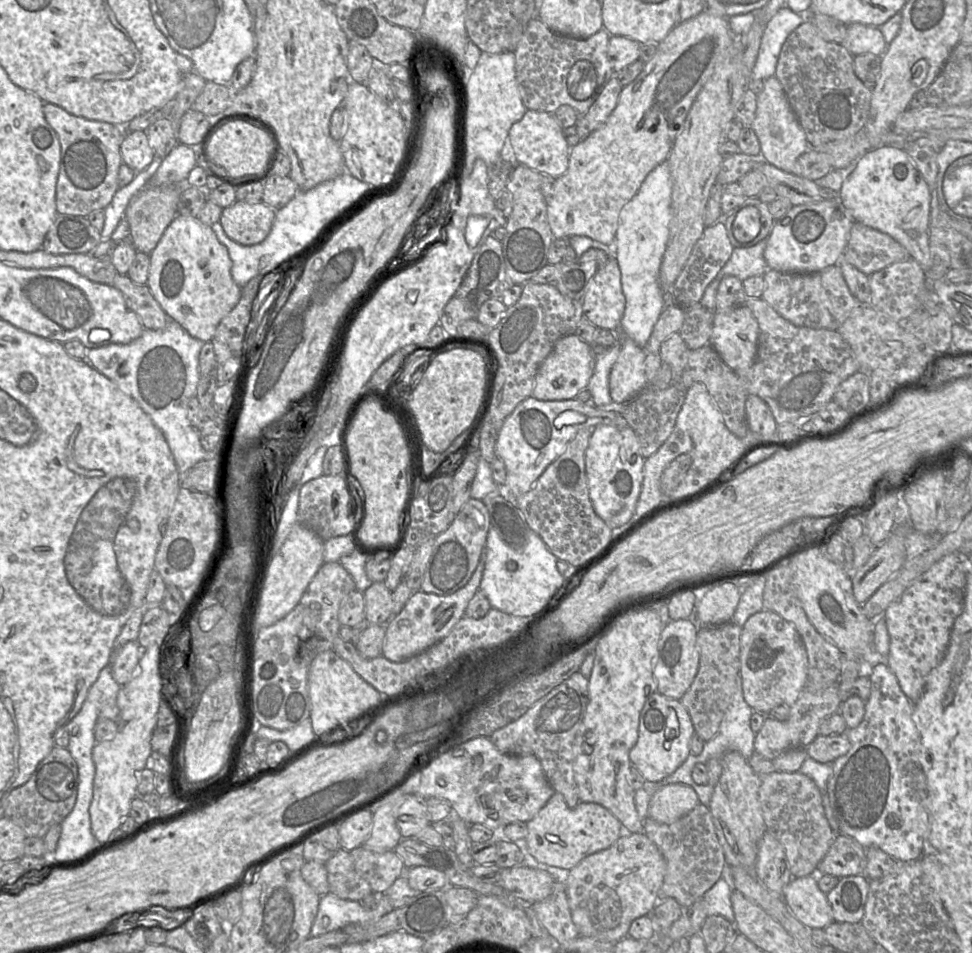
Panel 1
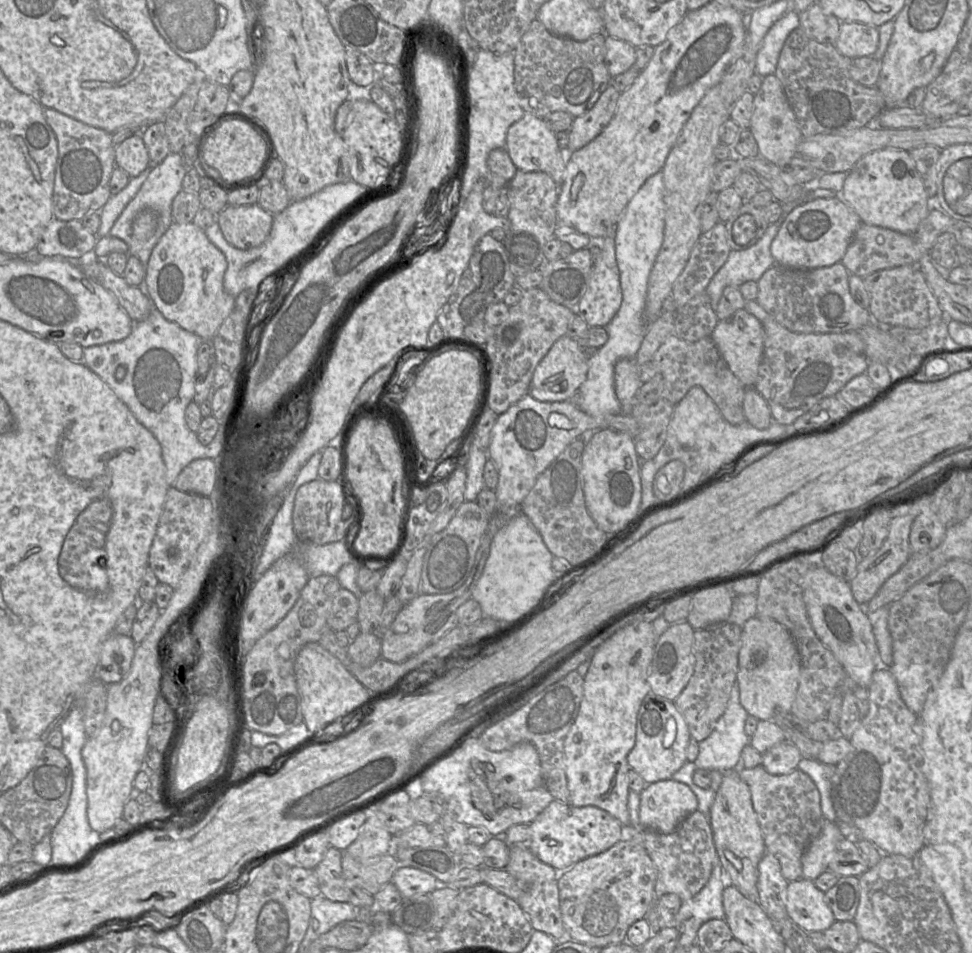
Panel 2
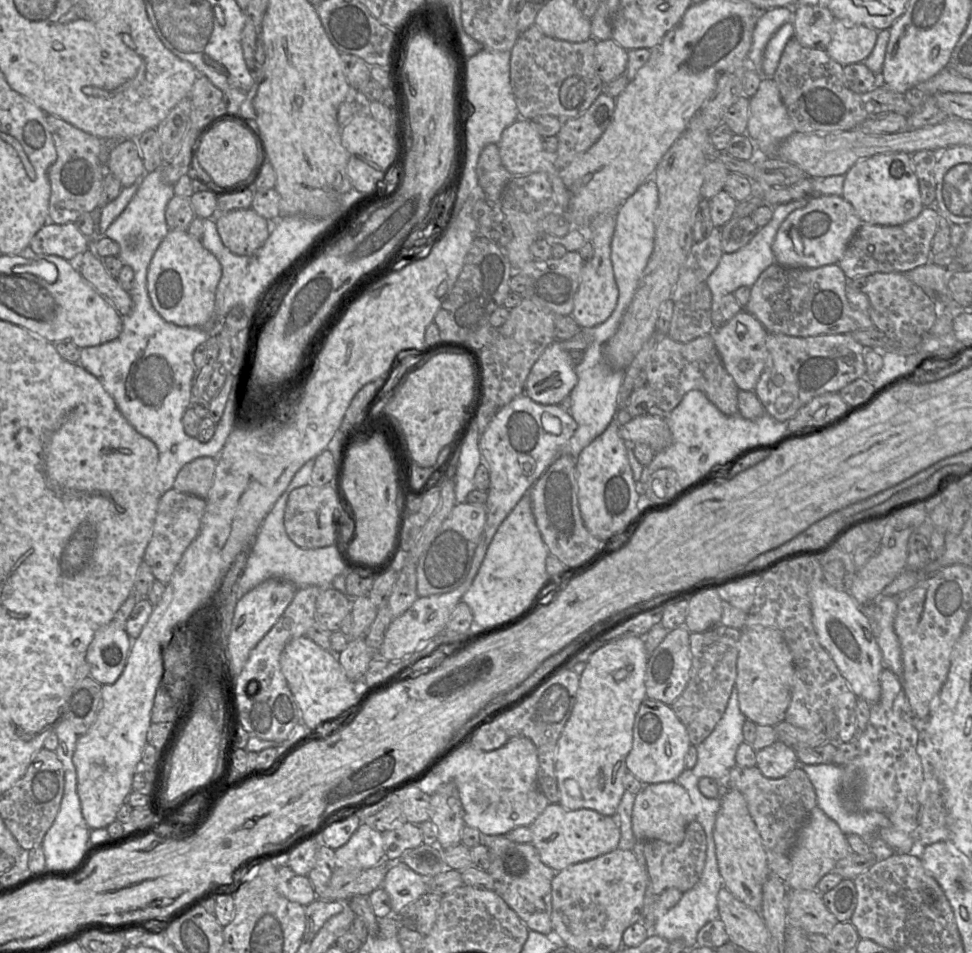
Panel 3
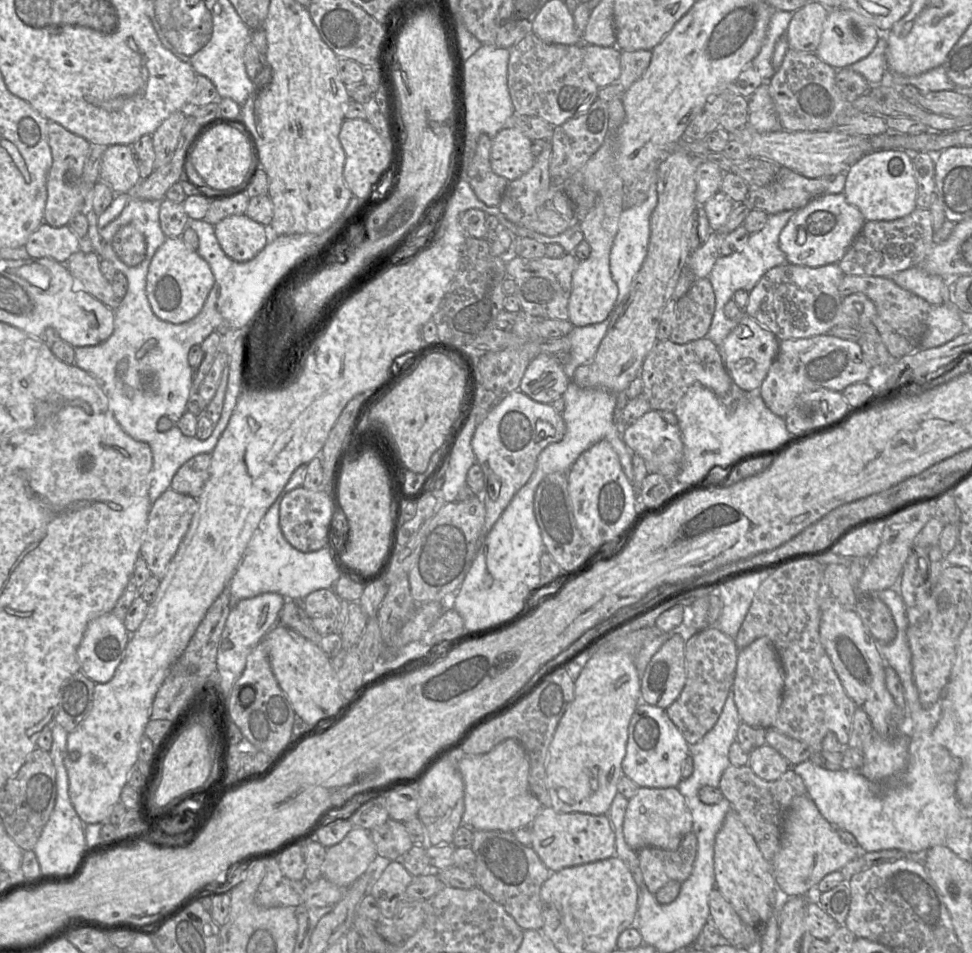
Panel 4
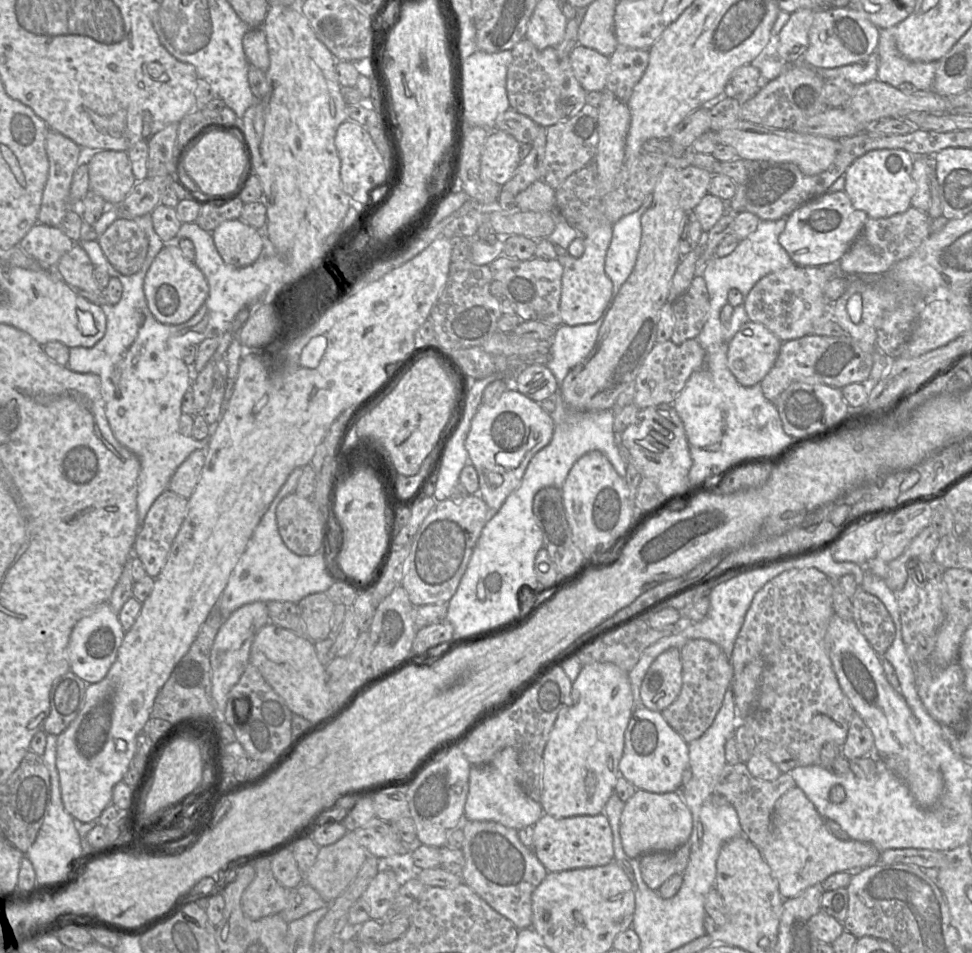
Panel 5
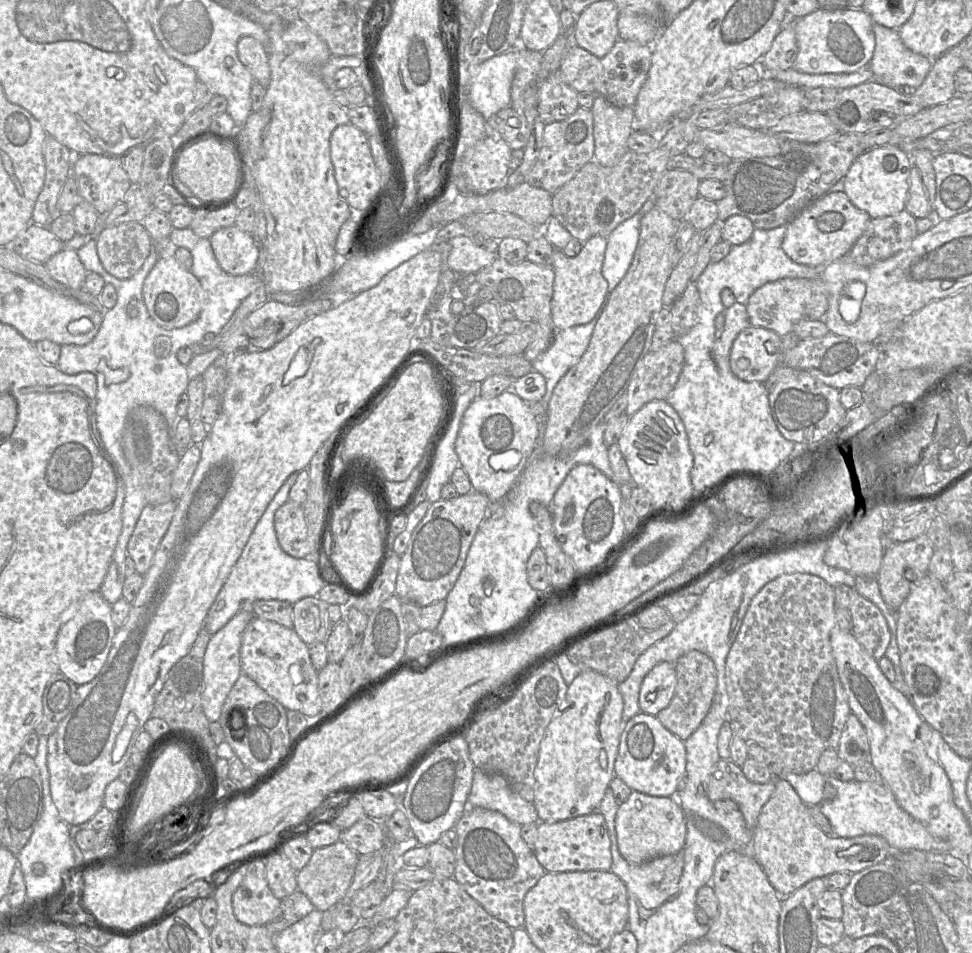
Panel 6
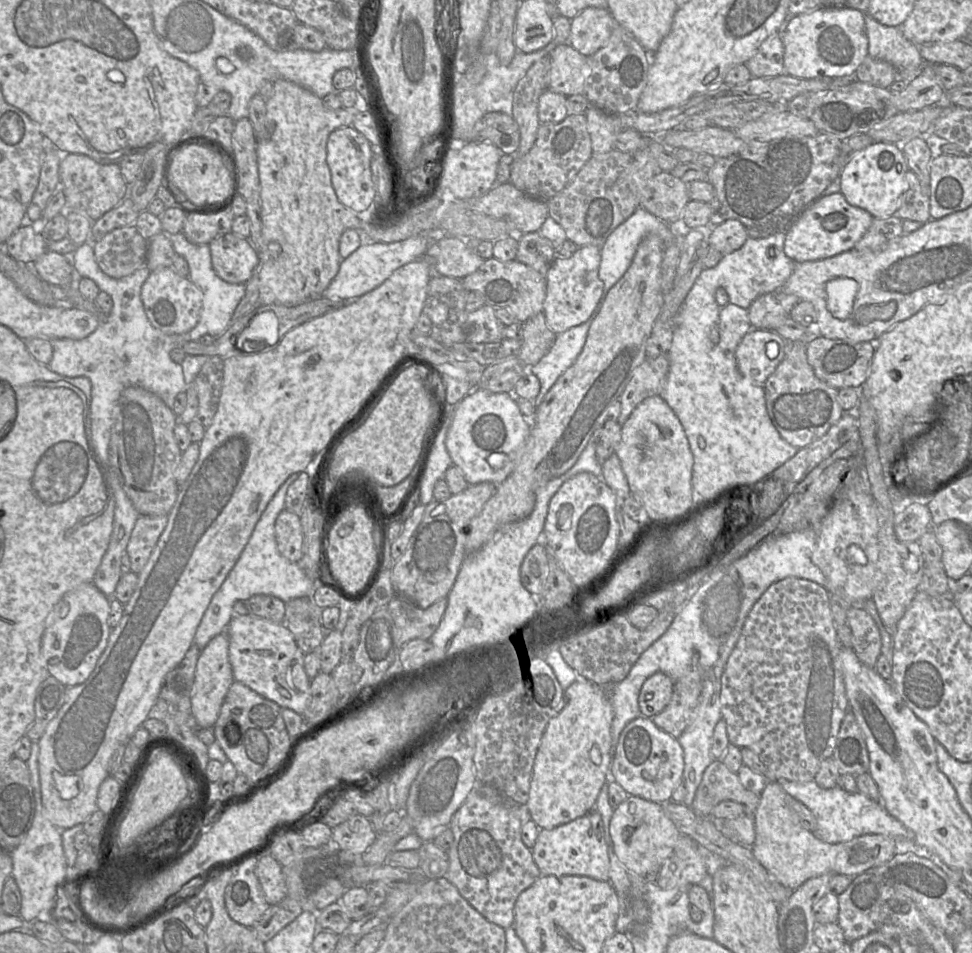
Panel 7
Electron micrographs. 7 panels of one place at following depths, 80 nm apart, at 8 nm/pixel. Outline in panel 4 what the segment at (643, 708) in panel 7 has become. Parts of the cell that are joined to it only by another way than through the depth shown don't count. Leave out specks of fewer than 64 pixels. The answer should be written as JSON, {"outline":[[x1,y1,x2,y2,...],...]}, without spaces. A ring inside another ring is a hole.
{"outline":[[676,633,654,654,641,675,642,698,667,709,680,696,685,682,685,640]]}

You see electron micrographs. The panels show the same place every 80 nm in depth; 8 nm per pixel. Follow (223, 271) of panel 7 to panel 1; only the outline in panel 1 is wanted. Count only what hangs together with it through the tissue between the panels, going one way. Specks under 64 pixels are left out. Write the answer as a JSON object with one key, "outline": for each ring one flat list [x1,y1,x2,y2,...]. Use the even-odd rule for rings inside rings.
{"outline":[[235,201,222,209,219,222,235,242,255,245,270,233,275,214,276,210,263,202]]}

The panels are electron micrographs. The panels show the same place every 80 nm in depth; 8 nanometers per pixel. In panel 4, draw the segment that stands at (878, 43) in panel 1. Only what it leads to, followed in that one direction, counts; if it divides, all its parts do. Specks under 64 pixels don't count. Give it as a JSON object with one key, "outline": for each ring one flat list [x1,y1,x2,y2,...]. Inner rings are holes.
{"outline":[[843,8,829,9,823,25,820,44,814,53,831,67,842,69,867,57,881,36,882,33,860,14]]}

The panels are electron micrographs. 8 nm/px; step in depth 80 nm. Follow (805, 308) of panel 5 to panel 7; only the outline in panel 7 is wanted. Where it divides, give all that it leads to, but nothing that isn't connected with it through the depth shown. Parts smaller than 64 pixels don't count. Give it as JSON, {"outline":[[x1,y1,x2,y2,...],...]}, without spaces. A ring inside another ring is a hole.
{"outline":[[780,289,759,296,748,308,750,324,753,328,774,331,799,301,797,296]]}

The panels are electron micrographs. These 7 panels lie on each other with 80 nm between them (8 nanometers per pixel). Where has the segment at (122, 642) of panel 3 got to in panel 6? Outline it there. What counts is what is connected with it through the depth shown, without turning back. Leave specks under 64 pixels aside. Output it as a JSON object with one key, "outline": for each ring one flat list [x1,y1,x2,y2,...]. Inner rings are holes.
{"outline":[[96,591,82,596,76,614,61,625,56,638,55,654,59,671,76,685,93,680,107,659,116,631,112,607,101,593]]}

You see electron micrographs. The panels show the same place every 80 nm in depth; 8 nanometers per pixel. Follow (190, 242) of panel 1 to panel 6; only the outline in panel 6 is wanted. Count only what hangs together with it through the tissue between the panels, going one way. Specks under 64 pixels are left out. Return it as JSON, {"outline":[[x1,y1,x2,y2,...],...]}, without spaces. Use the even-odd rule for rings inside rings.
{"outline":[[175,256,157,260,144,281,143,297,152,319,166,329,189,325,197,319,206,304,206,292,199,280]]}

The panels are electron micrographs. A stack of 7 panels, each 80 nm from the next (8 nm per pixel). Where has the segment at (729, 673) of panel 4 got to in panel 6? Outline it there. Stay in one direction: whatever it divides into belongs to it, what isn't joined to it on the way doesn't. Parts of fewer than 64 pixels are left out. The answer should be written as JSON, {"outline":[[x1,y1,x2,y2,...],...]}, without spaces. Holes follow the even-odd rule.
{"outline":[[690,651,681,656,677,662,677,686,669,706,656,716,665,728,680,740,687,740,702,724,712,706,717,687,717,672,710,657,700,651]]}

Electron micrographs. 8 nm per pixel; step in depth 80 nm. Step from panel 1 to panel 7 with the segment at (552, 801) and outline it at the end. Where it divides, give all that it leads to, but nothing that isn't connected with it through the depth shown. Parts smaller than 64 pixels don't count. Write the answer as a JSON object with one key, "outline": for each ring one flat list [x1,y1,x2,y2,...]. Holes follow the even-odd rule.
{"outline":[[597,810,553,829,540,829,532,856,541,875,587,876,595,880,609,881,610,859,604,835,602,817]]}

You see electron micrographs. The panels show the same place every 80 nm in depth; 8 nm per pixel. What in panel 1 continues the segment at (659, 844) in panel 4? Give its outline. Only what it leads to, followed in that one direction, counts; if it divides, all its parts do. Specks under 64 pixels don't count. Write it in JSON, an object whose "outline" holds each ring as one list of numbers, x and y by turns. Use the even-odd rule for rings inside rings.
{"outline":[[665,785,651,796,648,816,659,823,672,824,692,811,699,803,696,792,689,785]]}

